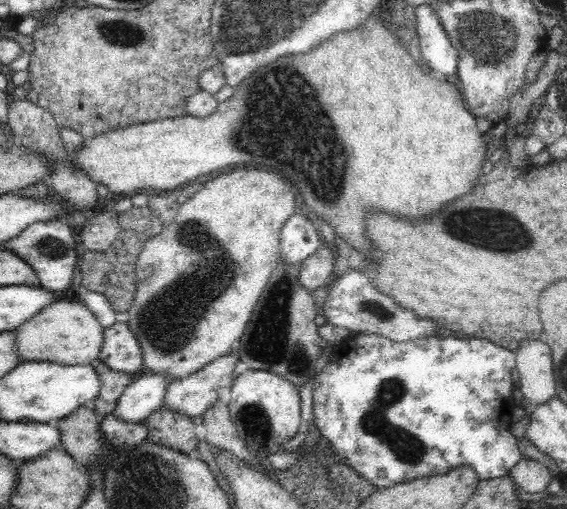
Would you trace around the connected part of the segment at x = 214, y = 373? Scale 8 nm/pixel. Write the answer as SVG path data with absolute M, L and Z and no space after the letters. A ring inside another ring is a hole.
M235 351L210 361L190 376L173 380L166 387L163 408L184 416L201 415L219 401L216 390L222 377L228 374L236 378L233 370L238 361Z

